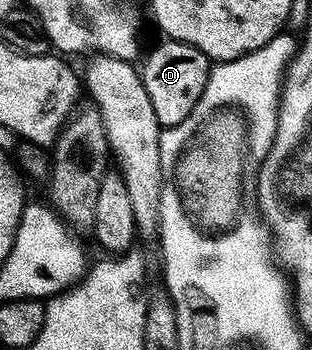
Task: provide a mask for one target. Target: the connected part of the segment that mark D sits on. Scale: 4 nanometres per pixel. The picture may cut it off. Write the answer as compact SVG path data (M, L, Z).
M164 39L148 56L141 75L144 88L153 105L159 125L162 129L180 125L189 116L193 106L204 92L205 82L211 69L211 61L203 51L191 47L179 40Z

